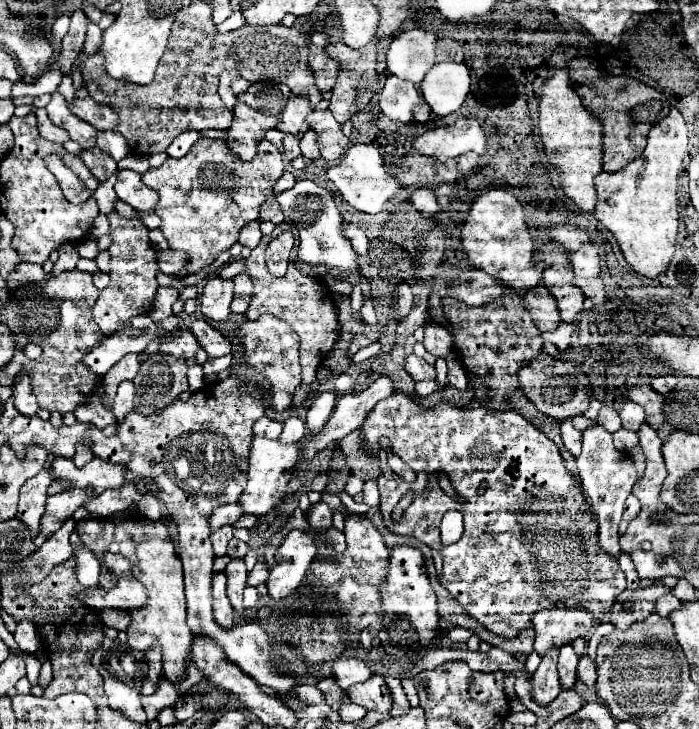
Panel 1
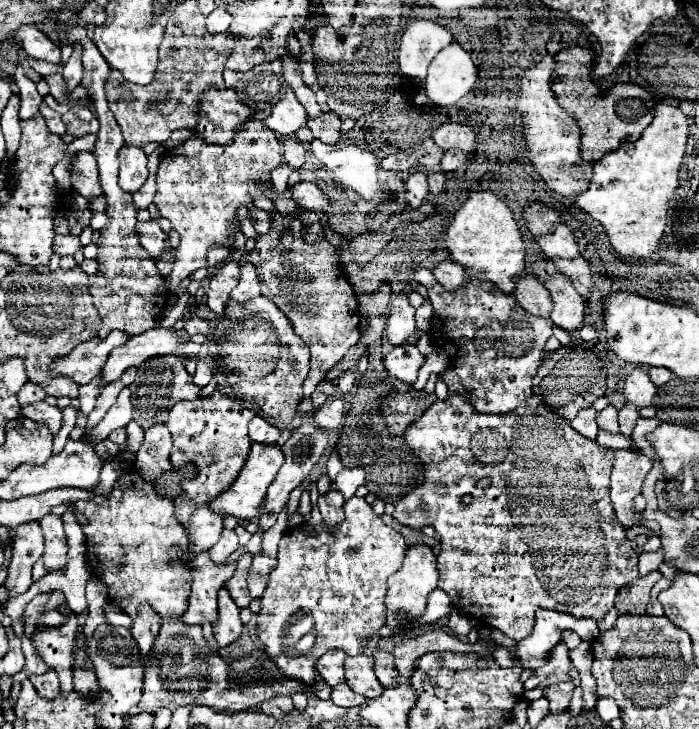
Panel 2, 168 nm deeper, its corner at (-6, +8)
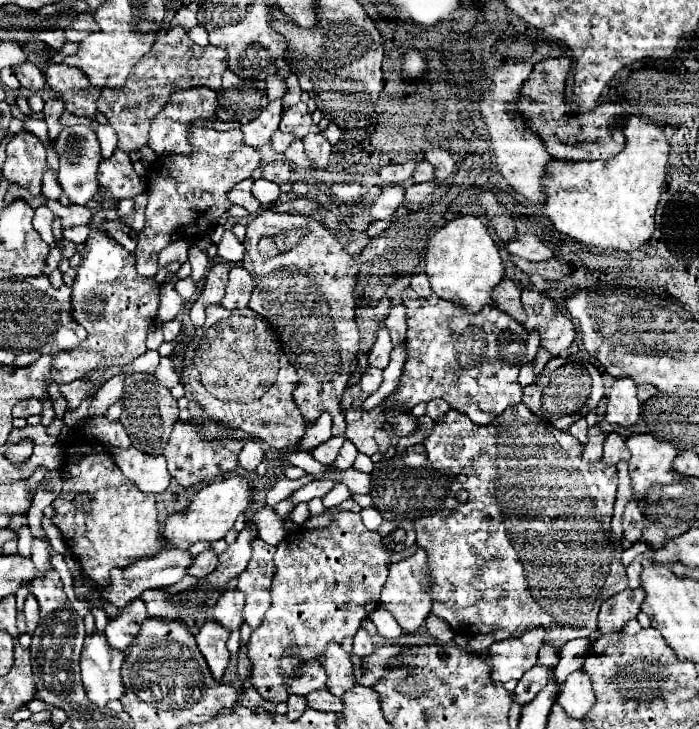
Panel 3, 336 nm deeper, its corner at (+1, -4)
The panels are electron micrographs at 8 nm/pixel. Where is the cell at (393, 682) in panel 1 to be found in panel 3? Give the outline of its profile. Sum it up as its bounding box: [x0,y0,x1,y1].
[353,628,373,660]

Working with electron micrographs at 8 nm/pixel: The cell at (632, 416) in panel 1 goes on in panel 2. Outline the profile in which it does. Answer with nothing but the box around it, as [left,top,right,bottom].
[618,404,640,438]

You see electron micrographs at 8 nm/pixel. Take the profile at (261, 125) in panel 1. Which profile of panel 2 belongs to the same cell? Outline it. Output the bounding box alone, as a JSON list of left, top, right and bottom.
[196,88,252,144]

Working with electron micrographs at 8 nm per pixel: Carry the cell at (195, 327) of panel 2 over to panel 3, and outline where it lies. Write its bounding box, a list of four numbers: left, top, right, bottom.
[163,320,181,342]

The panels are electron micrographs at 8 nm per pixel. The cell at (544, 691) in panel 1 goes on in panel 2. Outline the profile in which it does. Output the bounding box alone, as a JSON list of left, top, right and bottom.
[544,682,574,712]

